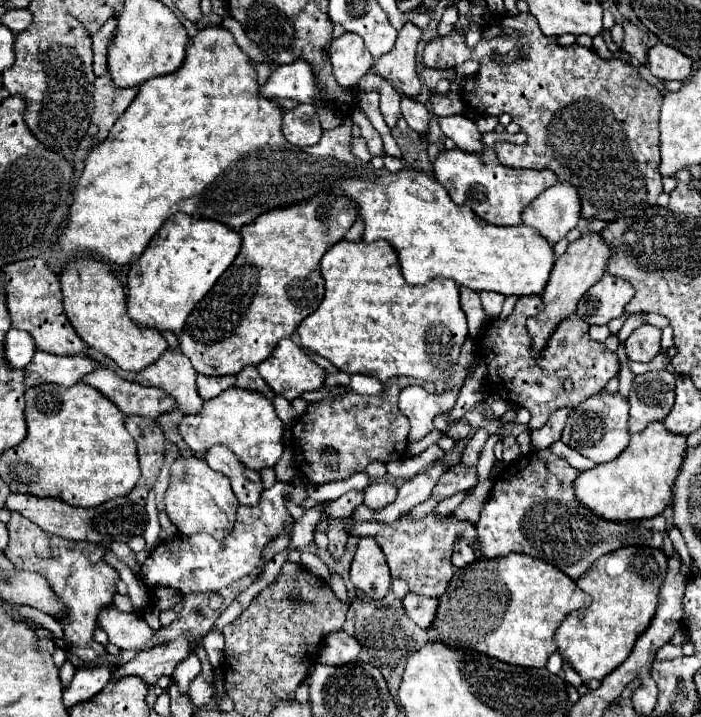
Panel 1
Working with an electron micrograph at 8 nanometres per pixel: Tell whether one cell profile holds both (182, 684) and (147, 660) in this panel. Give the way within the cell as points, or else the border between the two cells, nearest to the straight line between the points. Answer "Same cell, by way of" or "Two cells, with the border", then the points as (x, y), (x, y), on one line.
Two cells, with the border (171, 677), (171, 674), (173, 673), (175, 666), (179, 662), (185, 660), (185, 658), (189, 656), (190, 651), (193, 650)

